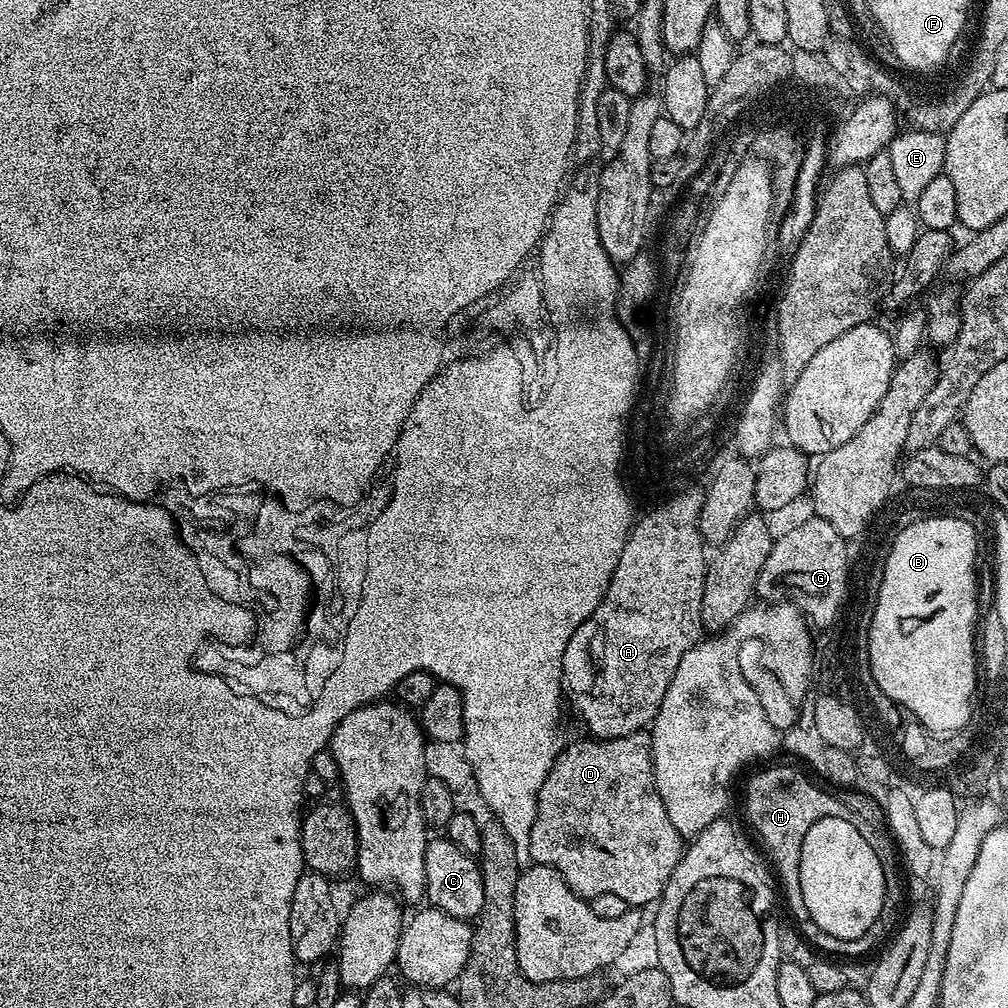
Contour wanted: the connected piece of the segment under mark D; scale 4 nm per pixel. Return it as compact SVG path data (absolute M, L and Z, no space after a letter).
M641 730L639 732L631 732L625 736L615 736L609 740L599 738L587 738L588 740L580 740L577 744L569 743L558 754L558 758L550 766L550 774L546 774L546 782L542 782L542 790L538 794L538 810L534 818L534 826L530 830L530 854L532 855L532 864L545 864L554 870L558 870L562 874L562 878L570 886L570 890L574 890L580 896L591 898L598 894L618 894L618 898L622 898L629 906L640 906L636 904L655 905L659 901L660 895L664 893L666 882L670 882L670 874L674 874L674 866L678 866L680 857L686 847L685 841L678 834L678 830L674 830L674 822L670 822L670 814L666 814L666 806L662 802L662 798L658 794L658 786L656 785L656 775L654 774L654 766L652 765L652 734L651 731Z

